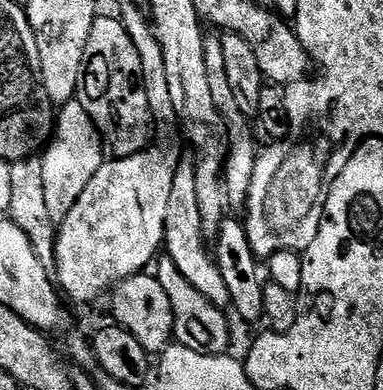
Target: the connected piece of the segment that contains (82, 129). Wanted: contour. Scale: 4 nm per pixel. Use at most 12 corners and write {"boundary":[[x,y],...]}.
{"boundary":[[80,100],[61,103],[45,150],[45,201],[60,224],[106,165]]}

